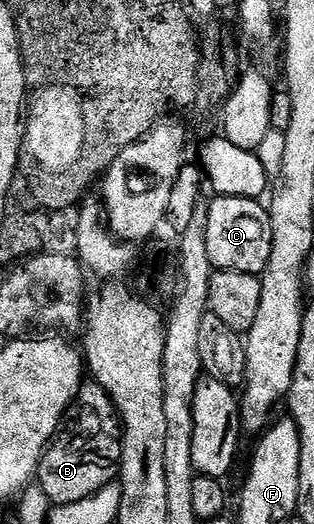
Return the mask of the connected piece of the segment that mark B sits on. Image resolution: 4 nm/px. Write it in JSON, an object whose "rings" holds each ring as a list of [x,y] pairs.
{"rings":[[[91,379],[85,380],[84,384],[76,390],[76,397],[72,400],[72,405],[66,414],[66,421],[67,424],[49,441],[48,448],[44,450],[44,456],[40,458],[38,470],[38,484],[42,487],[44,494],[52,500],[53,506],[78,503],[78,499],[92,497],[98,491],[102,491],[102,487],[113,484],[120,475],[122,459],[120,416],[116,414],[110,395],[106,395],[101,385]]]}

